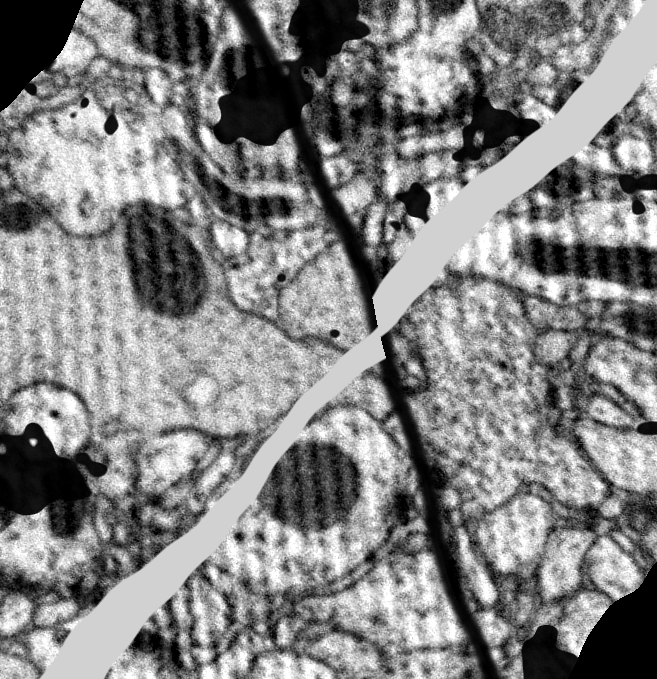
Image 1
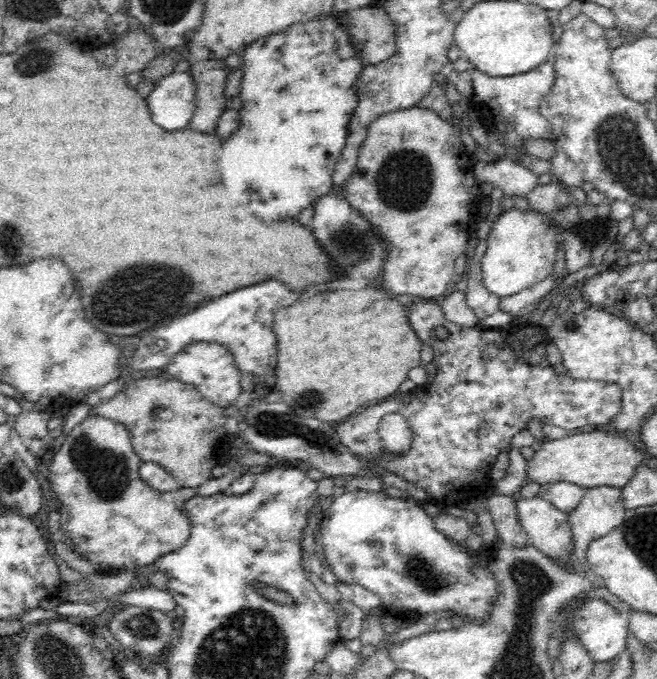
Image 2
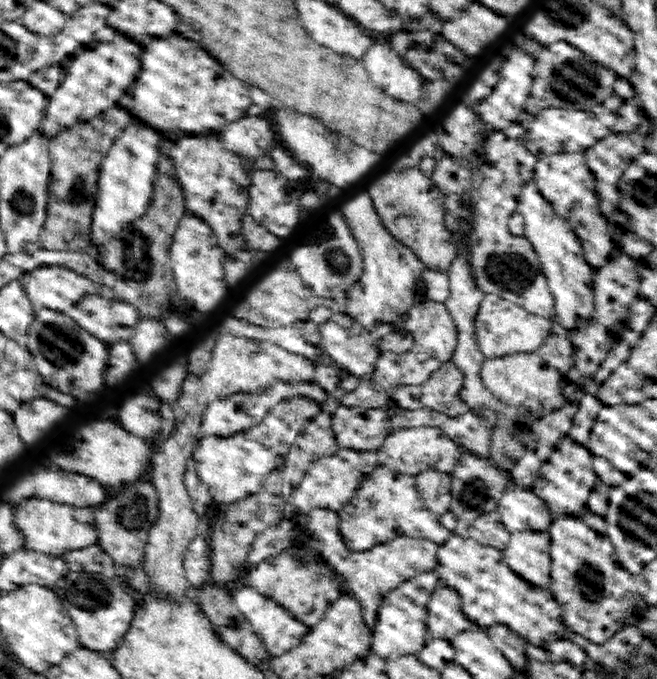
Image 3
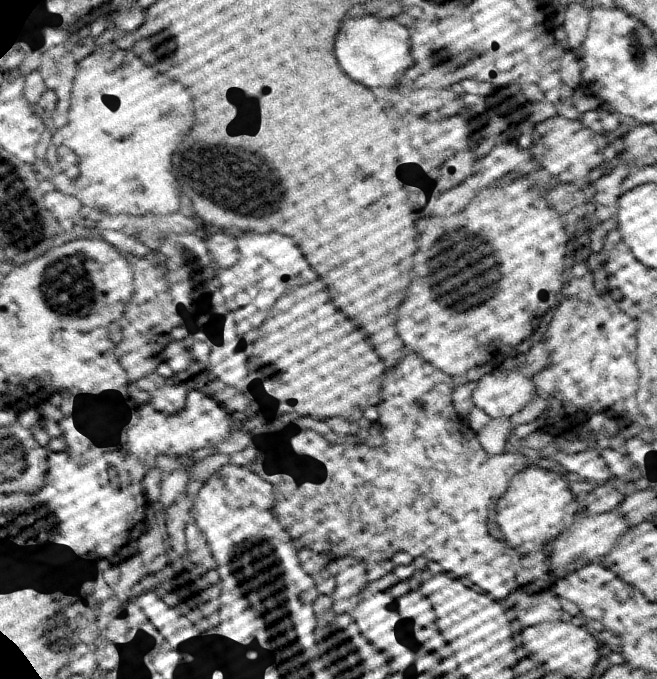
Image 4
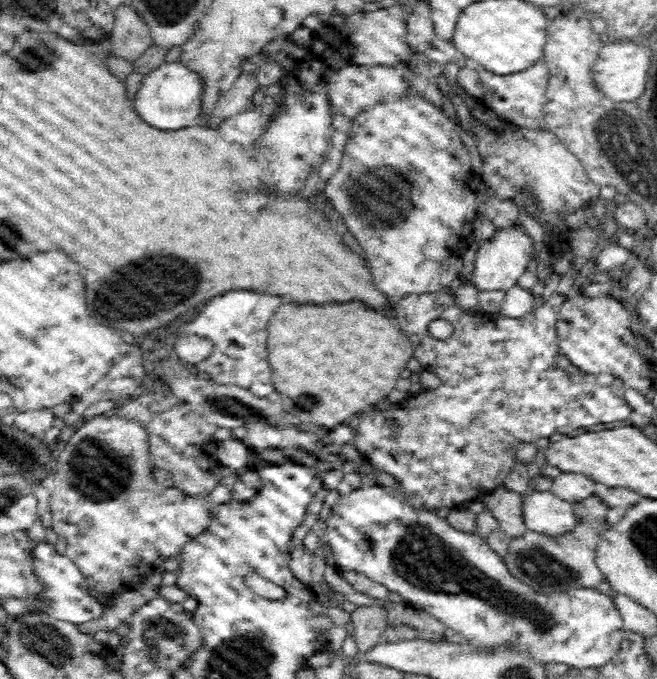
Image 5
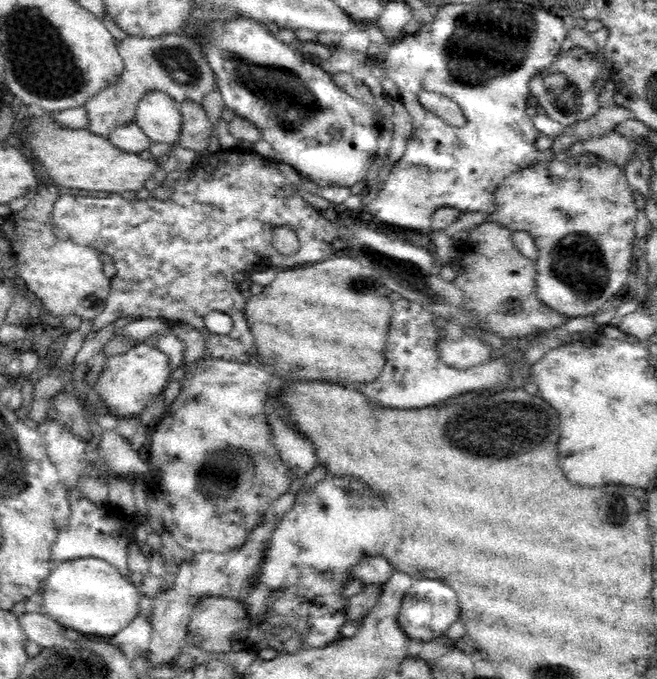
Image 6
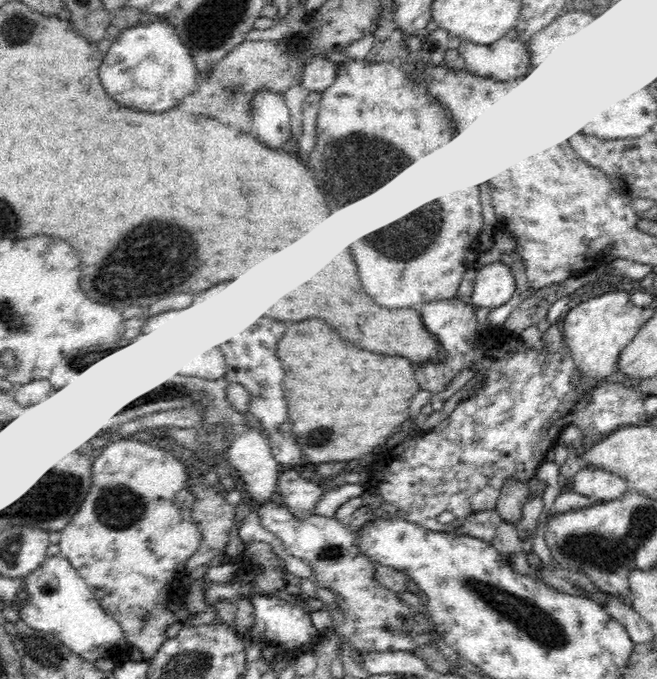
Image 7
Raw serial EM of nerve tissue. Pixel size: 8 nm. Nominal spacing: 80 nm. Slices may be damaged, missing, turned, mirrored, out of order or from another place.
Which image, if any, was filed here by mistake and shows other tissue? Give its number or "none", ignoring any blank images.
3

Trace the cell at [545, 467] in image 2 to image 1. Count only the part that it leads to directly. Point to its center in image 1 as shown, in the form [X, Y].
[652, 463]

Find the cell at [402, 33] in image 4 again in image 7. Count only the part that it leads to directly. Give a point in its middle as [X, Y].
[148, 68]

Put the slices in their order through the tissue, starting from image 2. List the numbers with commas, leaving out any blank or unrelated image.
2, 6, 5, 4, 1, 7

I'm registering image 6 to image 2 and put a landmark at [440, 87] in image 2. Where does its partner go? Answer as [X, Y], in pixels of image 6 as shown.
[163, 560]

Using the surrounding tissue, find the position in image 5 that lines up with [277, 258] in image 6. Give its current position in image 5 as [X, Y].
[397, 407]

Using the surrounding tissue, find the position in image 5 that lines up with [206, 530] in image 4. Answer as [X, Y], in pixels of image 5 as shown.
[365, 563]

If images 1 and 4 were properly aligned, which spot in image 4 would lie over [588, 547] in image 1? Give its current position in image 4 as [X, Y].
[566, 570]

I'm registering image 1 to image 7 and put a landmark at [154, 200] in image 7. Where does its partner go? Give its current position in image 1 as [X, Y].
[132, 326]

